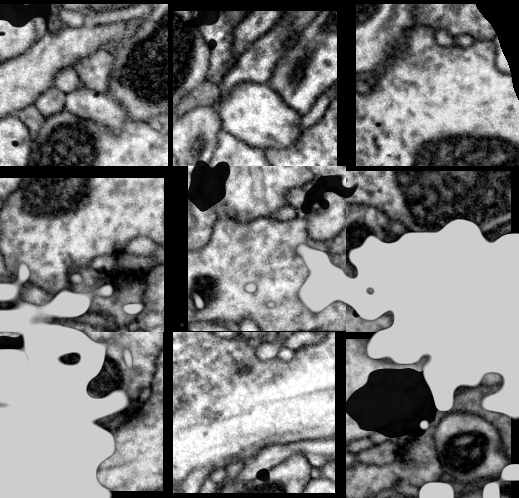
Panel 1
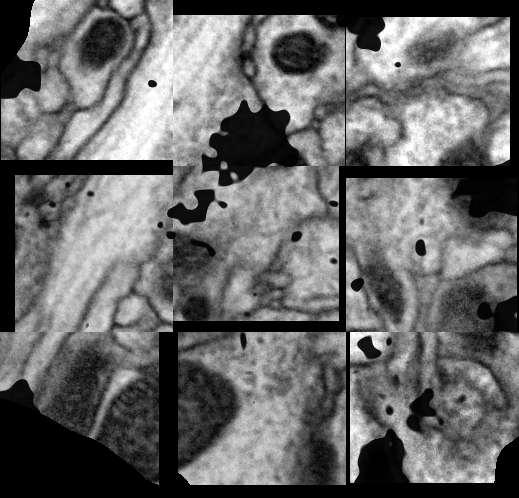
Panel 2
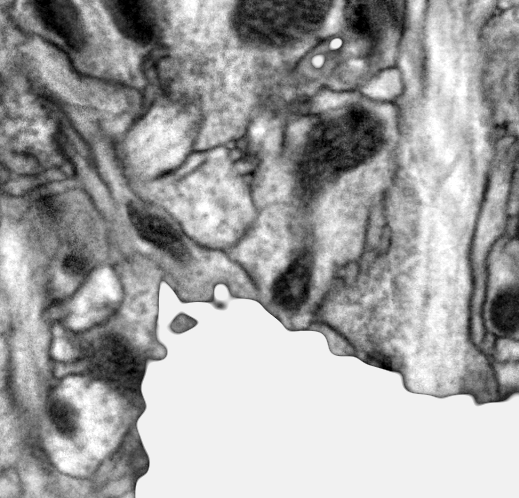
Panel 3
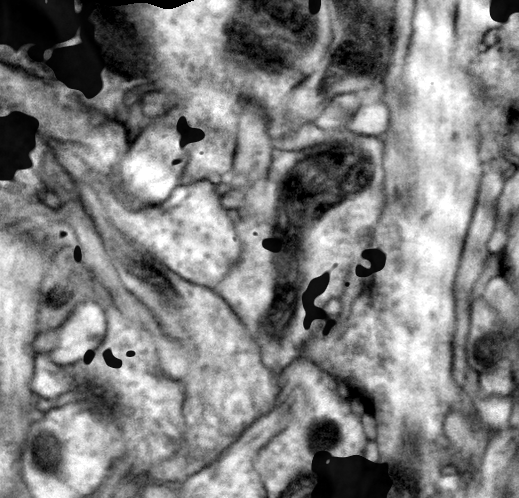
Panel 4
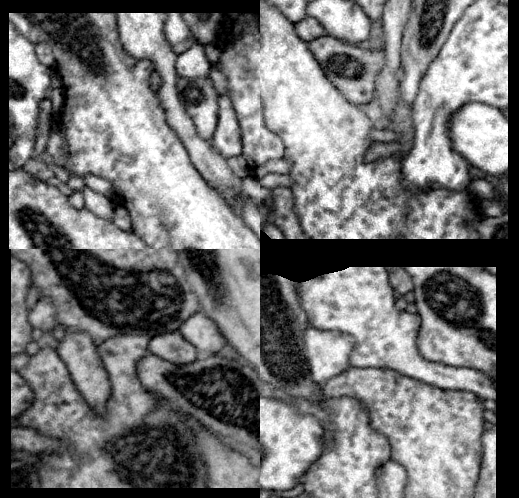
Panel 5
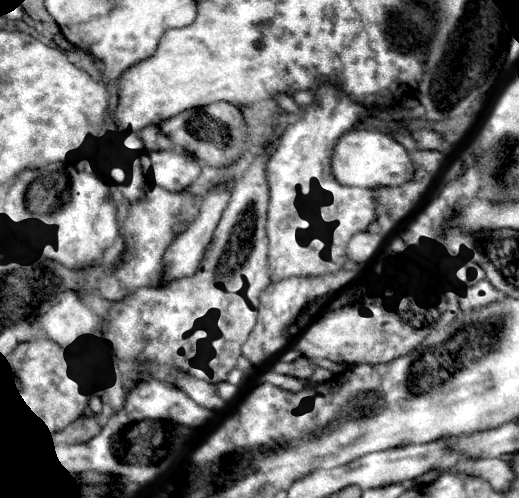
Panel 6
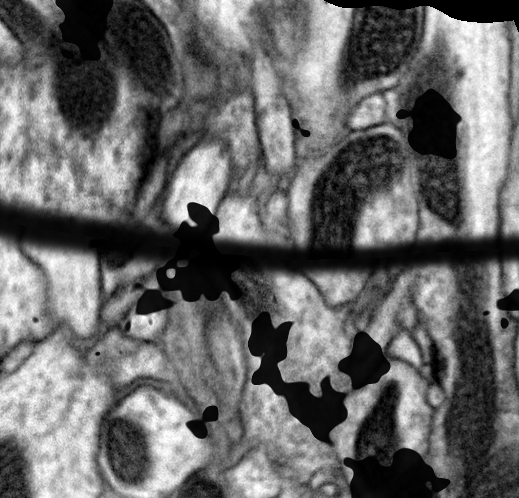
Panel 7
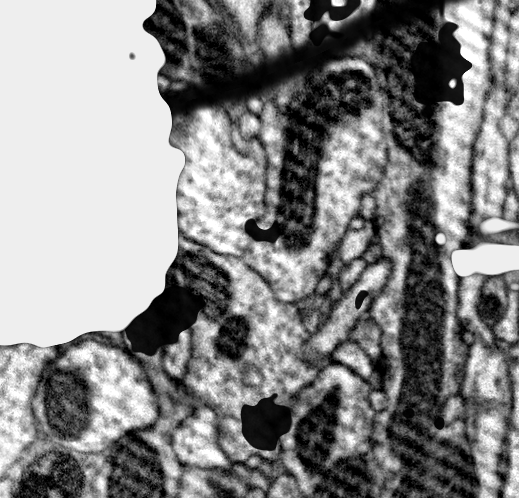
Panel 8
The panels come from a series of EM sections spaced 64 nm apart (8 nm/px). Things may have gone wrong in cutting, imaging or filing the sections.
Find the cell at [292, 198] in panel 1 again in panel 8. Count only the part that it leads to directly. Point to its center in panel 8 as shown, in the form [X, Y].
[249, 127]

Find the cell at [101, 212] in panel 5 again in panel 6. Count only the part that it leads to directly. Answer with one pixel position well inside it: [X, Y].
[302, 369]

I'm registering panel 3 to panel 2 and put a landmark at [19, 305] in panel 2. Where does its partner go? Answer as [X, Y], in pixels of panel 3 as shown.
[489, 41]

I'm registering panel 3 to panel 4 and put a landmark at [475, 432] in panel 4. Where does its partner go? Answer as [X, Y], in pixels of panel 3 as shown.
[493, 395]

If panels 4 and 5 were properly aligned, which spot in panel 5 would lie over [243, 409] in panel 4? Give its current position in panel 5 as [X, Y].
[437, 404]

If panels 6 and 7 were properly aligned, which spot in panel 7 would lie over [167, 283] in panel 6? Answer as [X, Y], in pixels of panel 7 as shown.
[242, 371]

